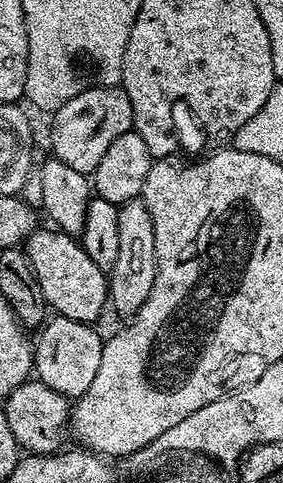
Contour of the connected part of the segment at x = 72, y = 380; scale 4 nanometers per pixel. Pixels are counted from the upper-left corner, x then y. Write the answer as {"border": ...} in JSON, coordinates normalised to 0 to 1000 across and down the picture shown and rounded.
{"border":[[[180,656],[145,677],[148,694],[120,708],[117,772],[131,789],[170,795],[184,812],[212,812],[251,828],[272,828],[297,812],[311,812],[339,770],[353,764],[353,737],[367,714],[364,694],[346,694],[332,681],[314,667]]]}

